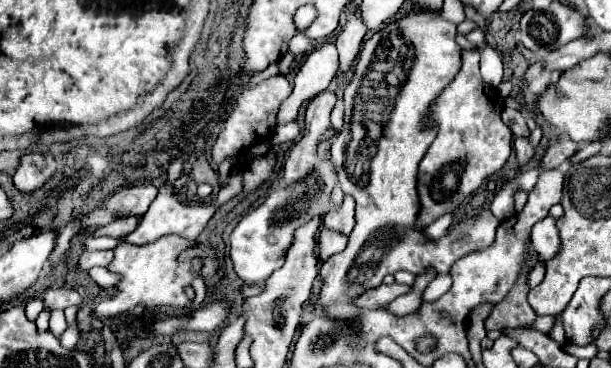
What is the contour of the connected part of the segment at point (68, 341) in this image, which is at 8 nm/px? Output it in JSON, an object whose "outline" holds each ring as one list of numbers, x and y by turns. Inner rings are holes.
{"outline":[[71,306,71,322,69,322,69,328,61,334,59,342,65,346,65,348,75,348,77,340,79,340,79,330,77,330,77,322,75,322,75,314,77,314,77,306]]}

